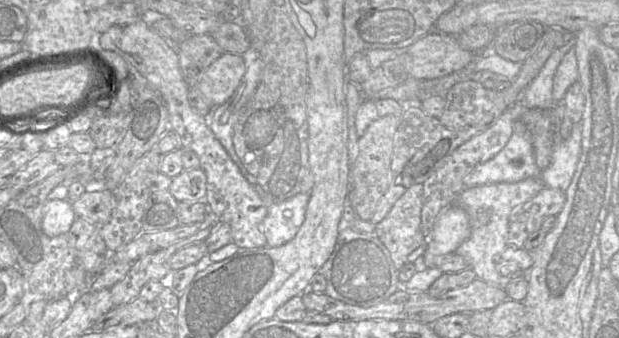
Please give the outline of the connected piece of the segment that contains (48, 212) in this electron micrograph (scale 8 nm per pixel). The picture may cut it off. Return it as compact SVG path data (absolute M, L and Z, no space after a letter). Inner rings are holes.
M47 200L43 207L42 230L48 237L67 234L77 216L68 200Z

